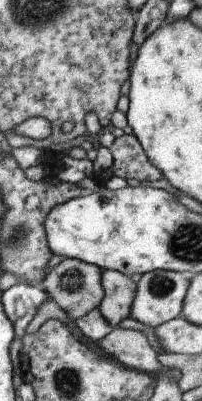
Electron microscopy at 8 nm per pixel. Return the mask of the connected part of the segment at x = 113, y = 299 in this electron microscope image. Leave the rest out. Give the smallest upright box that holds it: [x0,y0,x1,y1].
[100,269,136,327]

